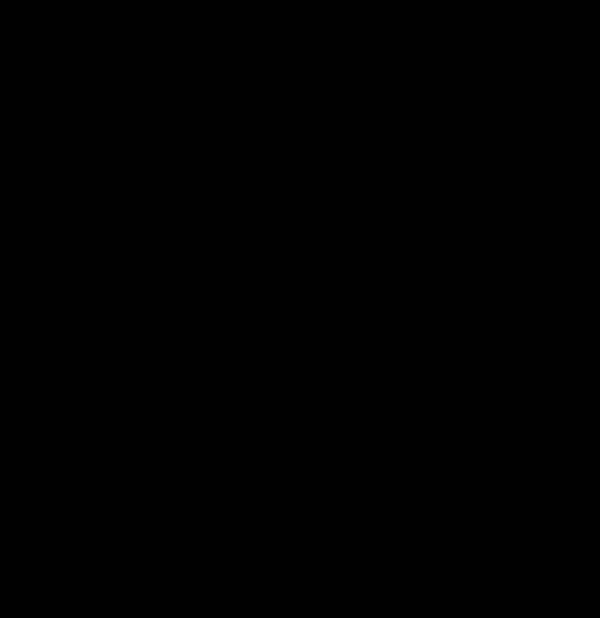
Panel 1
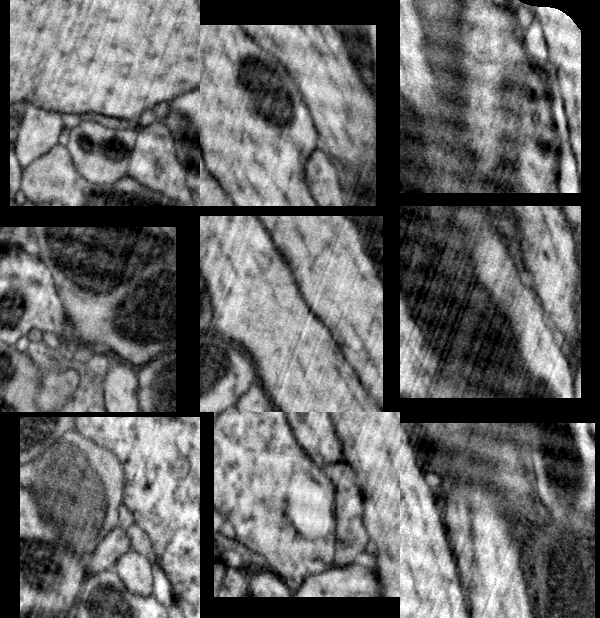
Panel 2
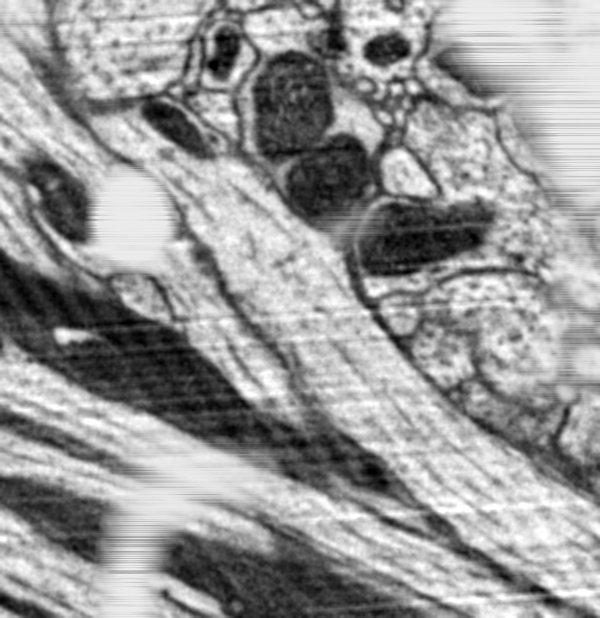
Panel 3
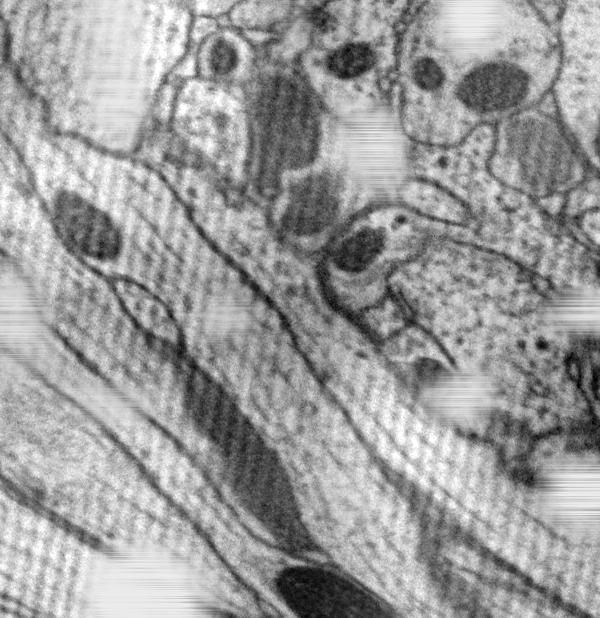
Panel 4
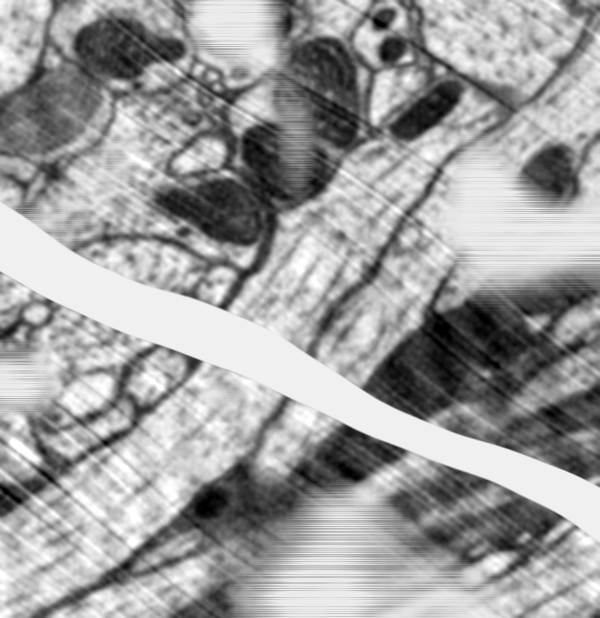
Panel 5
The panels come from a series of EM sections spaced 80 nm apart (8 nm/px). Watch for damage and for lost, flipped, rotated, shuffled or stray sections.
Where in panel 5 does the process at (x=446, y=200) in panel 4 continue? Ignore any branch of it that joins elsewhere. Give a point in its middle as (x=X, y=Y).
(x=211, y=152)

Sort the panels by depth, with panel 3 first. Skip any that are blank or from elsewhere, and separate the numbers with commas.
3, 5, 2, 4

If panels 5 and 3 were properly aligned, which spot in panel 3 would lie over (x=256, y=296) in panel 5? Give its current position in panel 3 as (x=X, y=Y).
(x=356, y=325)

